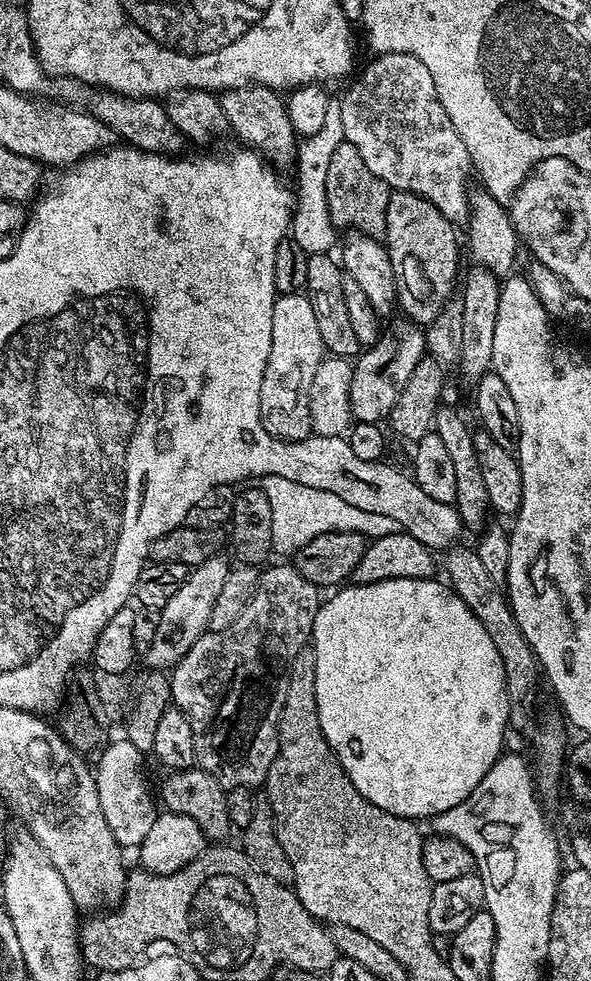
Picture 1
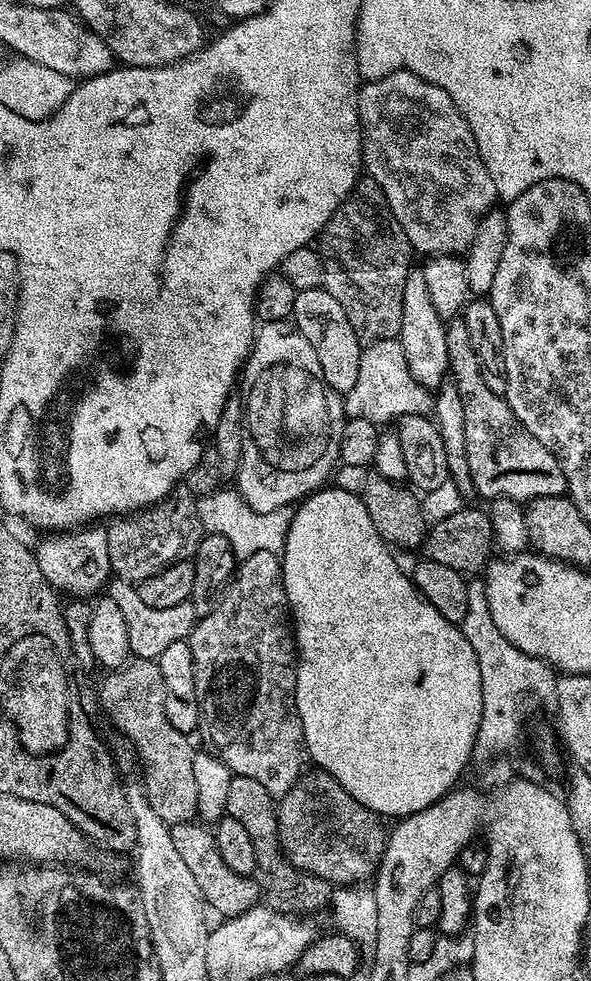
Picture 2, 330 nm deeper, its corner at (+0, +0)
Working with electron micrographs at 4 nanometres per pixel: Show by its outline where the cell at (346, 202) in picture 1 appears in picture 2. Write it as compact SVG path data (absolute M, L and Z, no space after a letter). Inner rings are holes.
M371 178L357 179L348 199L336 207L336 212L320 229L319 240L318 252L322 257L323 269L322 287L340 303L354 334L361 342L393 339L400 330L402 318L400 294L404 290L406 275L404 256L400 253L402 236L396 221L392 219L388 205L384 202L379 186Z

